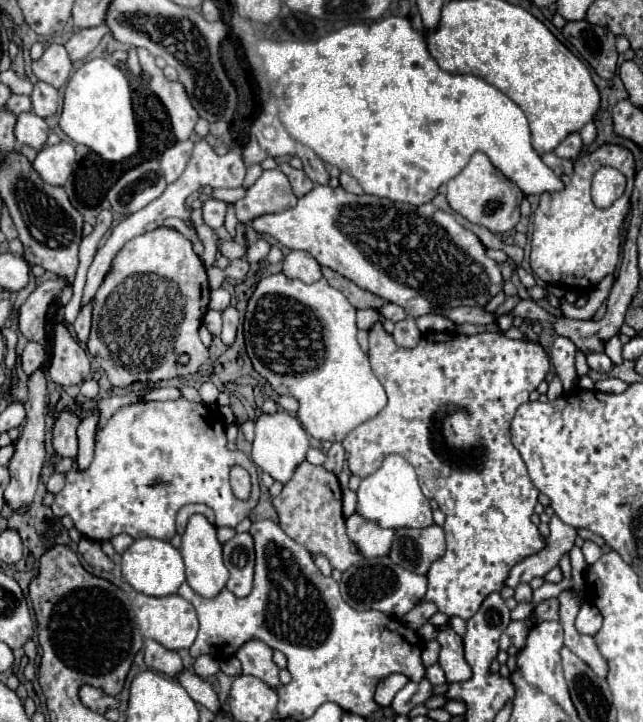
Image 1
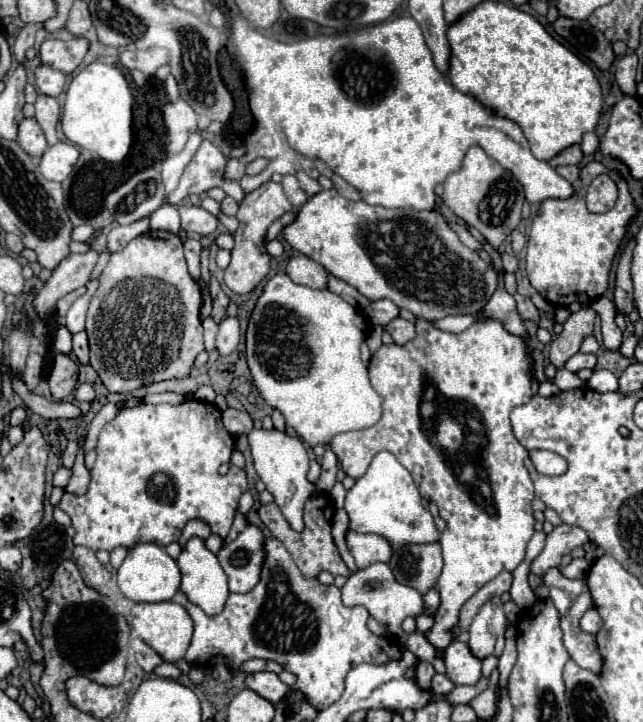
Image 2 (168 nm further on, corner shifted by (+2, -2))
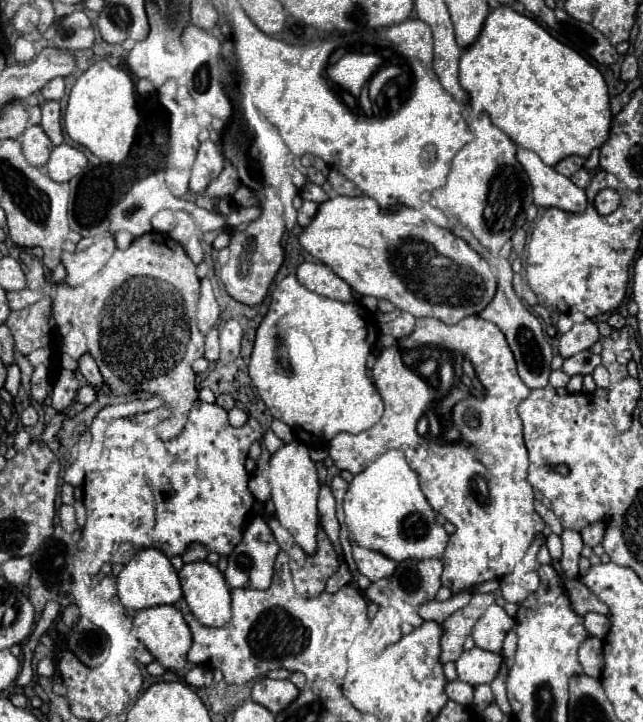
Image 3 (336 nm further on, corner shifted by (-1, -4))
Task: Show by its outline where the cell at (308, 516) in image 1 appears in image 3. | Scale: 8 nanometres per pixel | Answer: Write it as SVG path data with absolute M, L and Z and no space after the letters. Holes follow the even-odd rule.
M318 529L318 547L314 553L302 551L298 545L288 549L296 591L304 597L314 597L324 591L326 579L338 571L338 553L326 531Z

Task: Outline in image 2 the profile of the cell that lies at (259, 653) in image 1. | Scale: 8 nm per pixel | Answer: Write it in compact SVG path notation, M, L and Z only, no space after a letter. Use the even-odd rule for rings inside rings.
M267 671L249 673L247 679L245 679L245 685L271 703L281 701L285 697L287 689L289 689L285 683L281 683L281 679L275 673L267 673Z

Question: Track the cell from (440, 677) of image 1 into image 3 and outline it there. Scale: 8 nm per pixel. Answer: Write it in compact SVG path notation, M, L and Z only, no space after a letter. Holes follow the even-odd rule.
M450 681L450 683L446 683L446 695L460 705L470 705L472 695L474 695L474 687L464 681Z

